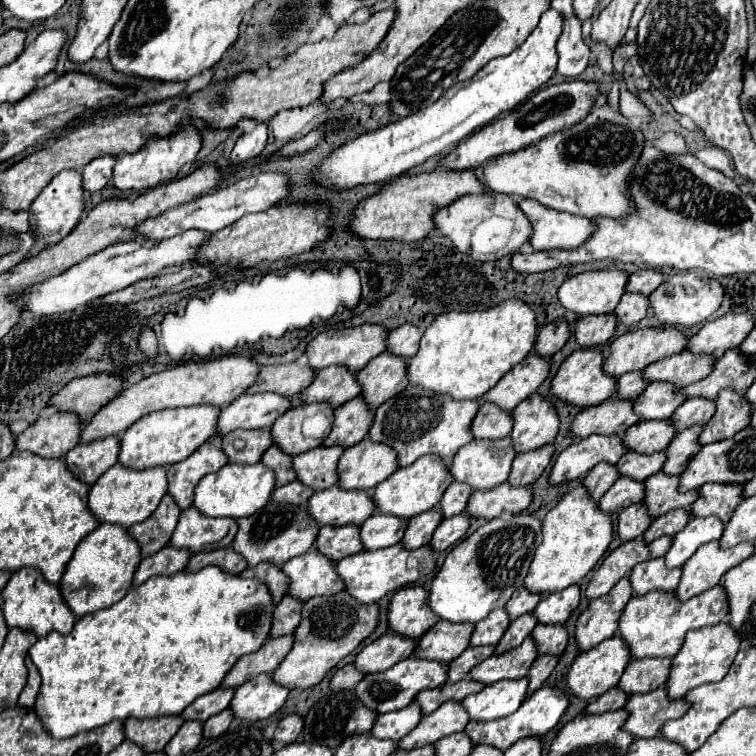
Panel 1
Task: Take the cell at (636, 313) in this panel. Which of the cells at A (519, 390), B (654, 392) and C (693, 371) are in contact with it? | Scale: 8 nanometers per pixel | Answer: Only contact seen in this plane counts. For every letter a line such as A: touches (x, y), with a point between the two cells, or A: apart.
A: apart
B: apart
C: apart

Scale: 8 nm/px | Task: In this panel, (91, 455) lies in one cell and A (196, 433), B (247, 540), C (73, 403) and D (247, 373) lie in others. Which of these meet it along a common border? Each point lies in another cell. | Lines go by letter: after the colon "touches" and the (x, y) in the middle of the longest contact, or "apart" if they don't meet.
A: touches (118, 450)
B: apart
C: apart
D: touches (98, 439)

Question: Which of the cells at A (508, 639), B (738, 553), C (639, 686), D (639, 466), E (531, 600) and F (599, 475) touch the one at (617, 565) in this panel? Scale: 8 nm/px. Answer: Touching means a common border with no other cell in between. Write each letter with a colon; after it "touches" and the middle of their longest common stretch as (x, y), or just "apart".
A: apart
B: apart
C: apart
D: apart
E: apart
F: apart

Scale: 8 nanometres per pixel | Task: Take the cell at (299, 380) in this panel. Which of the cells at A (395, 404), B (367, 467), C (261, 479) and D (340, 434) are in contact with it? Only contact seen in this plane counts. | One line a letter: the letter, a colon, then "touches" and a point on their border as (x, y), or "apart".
A: apart
B: apart
C: apart
D: apart

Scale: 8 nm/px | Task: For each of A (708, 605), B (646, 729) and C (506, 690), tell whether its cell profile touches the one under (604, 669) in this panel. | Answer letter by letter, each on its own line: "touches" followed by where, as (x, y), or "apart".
A: touches (625, 645)
B: apart
C: apart

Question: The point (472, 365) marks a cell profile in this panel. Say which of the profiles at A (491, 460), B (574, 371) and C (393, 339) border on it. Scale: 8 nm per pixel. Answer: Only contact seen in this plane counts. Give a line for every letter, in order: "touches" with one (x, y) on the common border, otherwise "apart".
A: apart
B: apart
C: touches (418, 346)

